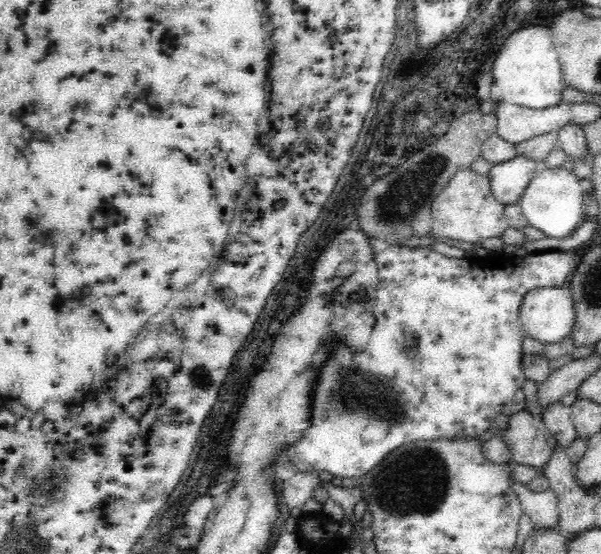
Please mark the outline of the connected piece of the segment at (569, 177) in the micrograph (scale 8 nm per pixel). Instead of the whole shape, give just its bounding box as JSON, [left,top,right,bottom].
[517,167,584,238]

